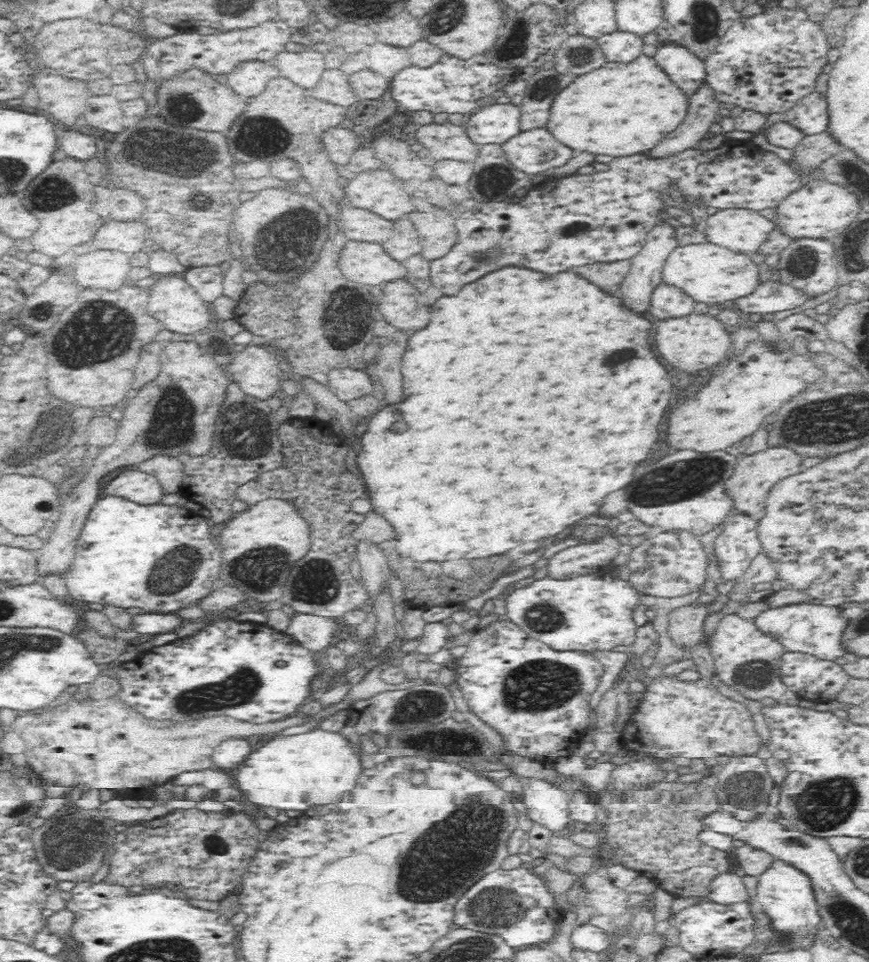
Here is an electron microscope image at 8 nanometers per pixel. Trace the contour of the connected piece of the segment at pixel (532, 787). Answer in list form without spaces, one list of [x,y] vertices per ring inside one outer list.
[[[519,777],[522,783],[523,794],[522,800],[528,810],[528,816],[533,822],[547,827],[556,835],[566,830],[566,826],[570,820],[571,806],[569,804],[570,794],[560,788],[559,782],[550,783],[546,780],[540,780],[532,777]]]

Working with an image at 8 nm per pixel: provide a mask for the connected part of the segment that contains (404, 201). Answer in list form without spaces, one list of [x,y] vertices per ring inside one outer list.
[[[382,168],[360,172],[352,182],[348,180],[344,184],[348,186],[346,198],[352,206],[366,208],[384,220],[398,220],[404,214],[414,212],[414,206],[400,182]]]

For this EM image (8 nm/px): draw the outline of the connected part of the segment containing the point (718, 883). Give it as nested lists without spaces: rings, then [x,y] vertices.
[[[726,872],[712,878],[707,899],[722,905],[732,905],[748,900],[749,896],[742,878]]]

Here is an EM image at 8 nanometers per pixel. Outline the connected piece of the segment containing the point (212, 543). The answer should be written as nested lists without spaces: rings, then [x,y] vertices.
[[[102,495],[91,510],[77,541],[76,556],[61,574],[69,599],[102,604],[103,607],[126,608],[131,612],[138,610],[133,613],[139,614],[168,614],[196,604],[223,584],[218,575],[221,549],[217,543],[217,528],[207,514],[200,516],[204,512],[195,513],[182,506],[162,503],[140,506],[110,495]]]

